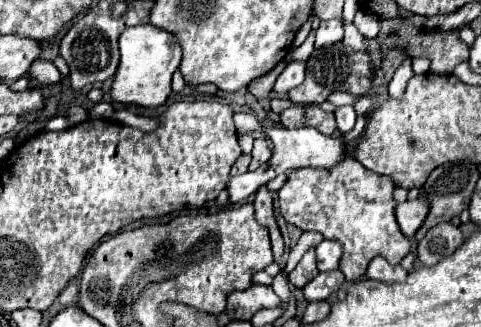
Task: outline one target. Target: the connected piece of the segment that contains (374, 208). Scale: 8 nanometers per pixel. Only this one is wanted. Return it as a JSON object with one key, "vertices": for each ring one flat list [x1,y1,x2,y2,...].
{"vertices":[[355,158,343,160,333,170,301,168,289,174,279,194,281,216,301,228,323,234,323,238,337,240,343,246,339,268,347,280,359,280,375,256,383,256,389,264,399,264,411,250,411,242,399,230,395,220,393,200,395,184,389,176,375,174,359,164]]}

